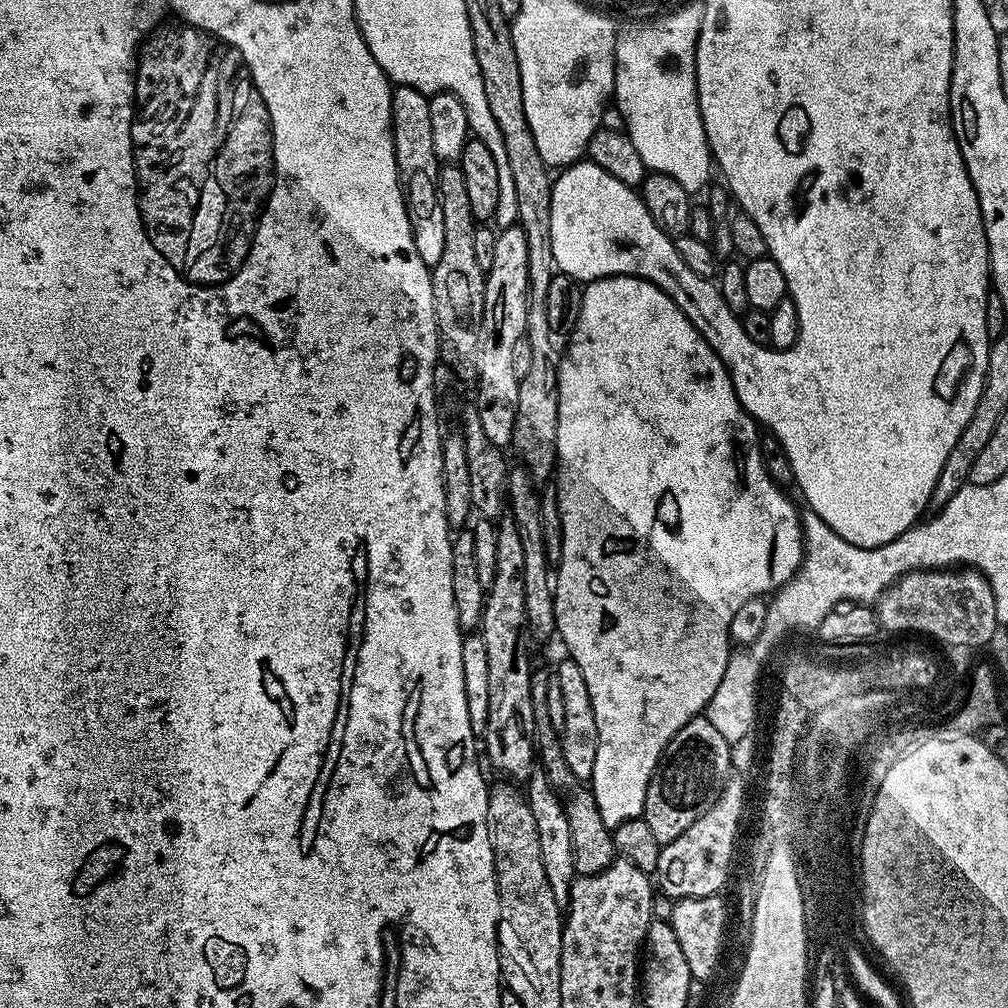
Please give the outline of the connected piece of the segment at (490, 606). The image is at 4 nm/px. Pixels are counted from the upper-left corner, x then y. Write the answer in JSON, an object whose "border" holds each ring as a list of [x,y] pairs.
{"border":[[[511,515],[500,517],[496,529],[498,538],[498,570],[494,582],[484,598],[484,613],[480,619],[478,635],[486,642],[490,681],[490,710],[482,748],[488,751],[488,760],[501,772],[501,777],[512,782],[524,782],[534,771],[537,746],[534,709],[531,701],[530,682],[534,662],[528,657],[530,637],[526,624],[526,582],[522,558],[522,542]]]}

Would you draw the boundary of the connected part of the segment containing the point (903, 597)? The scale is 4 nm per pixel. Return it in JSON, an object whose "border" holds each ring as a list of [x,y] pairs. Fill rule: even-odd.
{"border":[[[967,566],[955,570],[929,570],[926,572],[908,572],[895,580],[886,591],[874,602],[876,618],[880,627],[887,628],[919,628],[936,633],[944,640],[956,641],[962,644],[979,644],[988,640],[993,630],[998,627],[996,618],[996,599],[990,590],[990,582],[981,572]]]}

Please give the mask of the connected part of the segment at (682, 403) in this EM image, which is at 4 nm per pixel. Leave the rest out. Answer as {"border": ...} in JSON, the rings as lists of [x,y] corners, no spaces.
{"border":[[[603,276],[600,280],[589,280],[583,285],[584,297],[582,298],[582,310],[578,314],[576,328],[571,332],[568,344],[568,353],[565,351],[560,358],[560,371],[558,372],[558,446],[556,447],[556,470],[554,473],[554,487],[556,490],[556,501],[560,504],[560,517],[562,518],[562,558],[558,561],[557,570],[554,572],[554,591],[556,594],[556,632],[558,640],[564,643],[567,655],[582,670],[582,678],[586,678],[586,690],[590,690],[590,702],[594,706],[594,722],[598,722],[598,754],[594,758],[594,774],[590,781],[590,789],[597,800],[598,811],[602,814],[602,822],[608,829],[615,830],[619,824],[625,824],[631,820],[641,819],[644,815],[644,803],[646,802],[646,786],[650,786],[650,778],[658,766],[660,756],[666,750],[670,738],[686,726],[696,716],[701,715],[707,709],[710,698],[714,698],[714,690],[718,690],[718,682],[722,682],[722,674],[726,674],[726,666],[730,655],[730,641],[728,631],[730,630],[730,618],[734,618],[738,606],[742,602],[750,602],[755,596],[767,597],[770,590],[783,587],[784,582],[789,580],[799,570],[804,560],[804,532],[800,528],[800,512],[792,505],[789,493],[779,488],[770,478],[766,466],[762,462],[760,453],[761,433],[752,415],[744,409],[742,402],[738,402],[738,394],[732,385],[730,374],[724,363],[718,358],[718,354],[708,345],[706,338],[698,334],[698,330],[682,314],[682,310],[668,297],[665,292],[649,280],[643,280],[640,276]]]}

